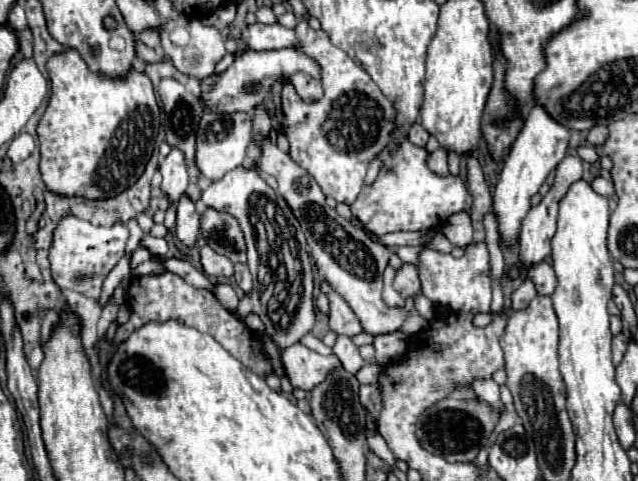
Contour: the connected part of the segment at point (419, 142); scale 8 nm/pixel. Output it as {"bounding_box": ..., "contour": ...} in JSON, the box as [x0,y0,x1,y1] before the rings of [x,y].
{"bounding_box":[409,122,429,146],"contour":[[[415,122],[409,130],[409,140],[415,144],[415,146],[425,146],[427,140],[429,140],[429,132],[421,126],[421,122]]]}

